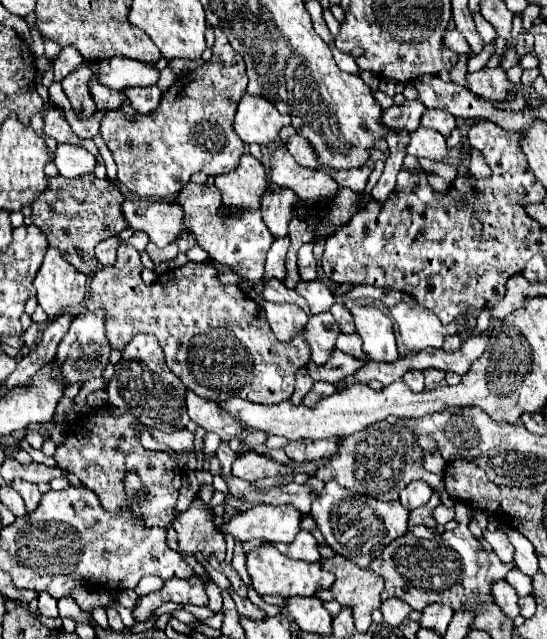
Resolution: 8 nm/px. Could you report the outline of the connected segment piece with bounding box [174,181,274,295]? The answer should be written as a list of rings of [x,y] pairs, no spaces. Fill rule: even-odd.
[[[192,181],[180,191],[180,195],[174,201],[180,203],[186,213],[188,231],[192,231],[190,235],[198,239],[200,247],[206,249],[216,263],[226,265],[246,281],[248,287],[240,287],[240,289],[244,291],[244,295],[248,295],[248,291],[258,281],[262,281],[266,253],[274,241],[272,233],[264,227],[260,211],[242,211],[240,215],[232,213],[228,215],[228,219],[220,219],[220,207],[222,207],[220,191],[214,185],[196,185]]]

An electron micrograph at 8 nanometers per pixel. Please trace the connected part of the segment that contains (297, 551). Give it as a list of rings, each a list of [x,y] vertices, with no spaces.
[[[304,529],[296,535],[296,539],[292,543],[288,543],[288,545],[276,543],[274,547],[290,559],[300,559],[300,561],[308,561],[308,563],[316,563],[322,559],[318,553],[318,541],[314,539],[314,535],[310,531],[304,531]]]

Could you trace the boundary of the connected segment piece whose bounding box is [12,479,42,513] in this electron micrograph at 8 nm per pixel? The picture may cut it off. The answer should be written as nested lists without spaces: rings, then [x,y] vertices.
[[[16,479],[16,481],[12,481],[12,489],[16,489],[16,491],[22,495],[28,513],[32,513],[32,511],[40,505],[40,497],[42,497],[42,495],[40,495],[40,491],[38,491],[36,485],[32,485],[32,483],[28,483],[28,481]]]

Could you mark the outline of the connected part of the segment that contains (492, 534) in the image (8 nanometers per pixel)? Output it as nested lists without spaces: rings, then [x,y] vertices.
[[[484,531],[484,539],[492,545],[494,553],[500,557],[502,563],[510,563],[514,559],[514,547],[512,543],[508,541],[506,533],[504,531]]]

